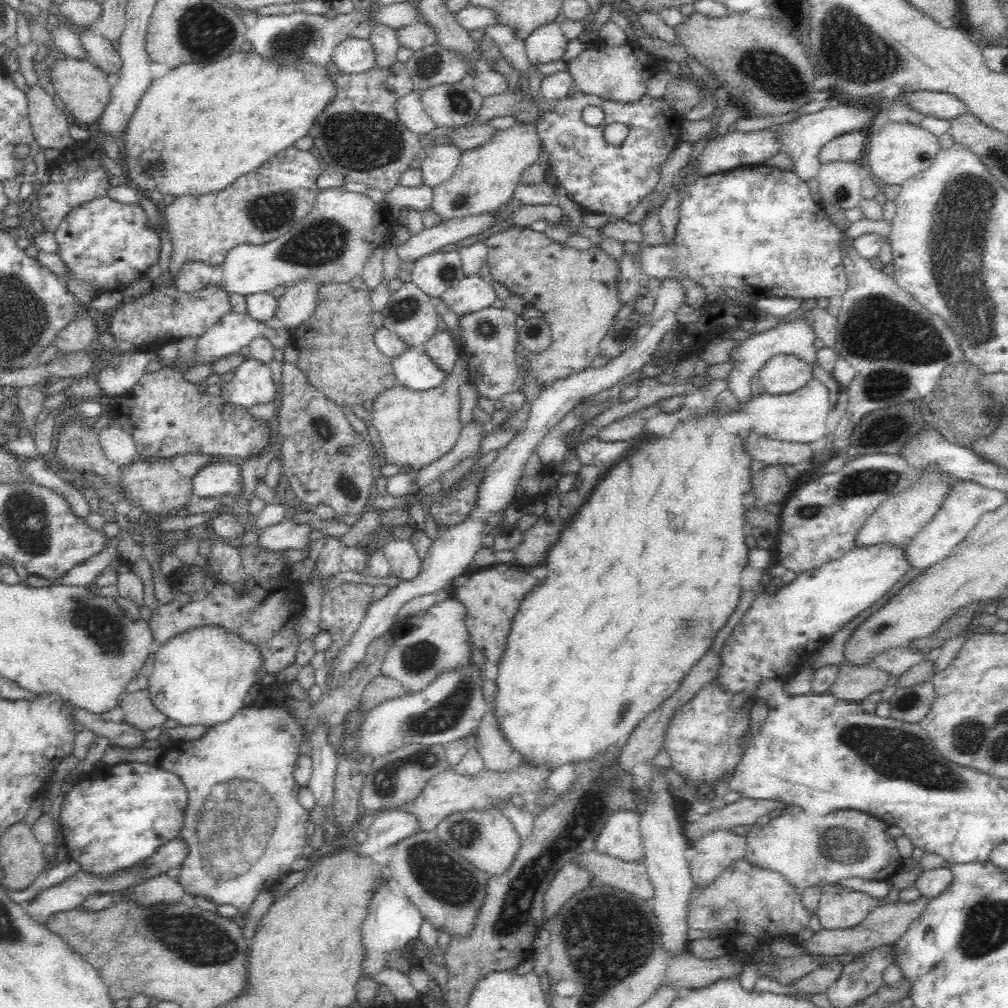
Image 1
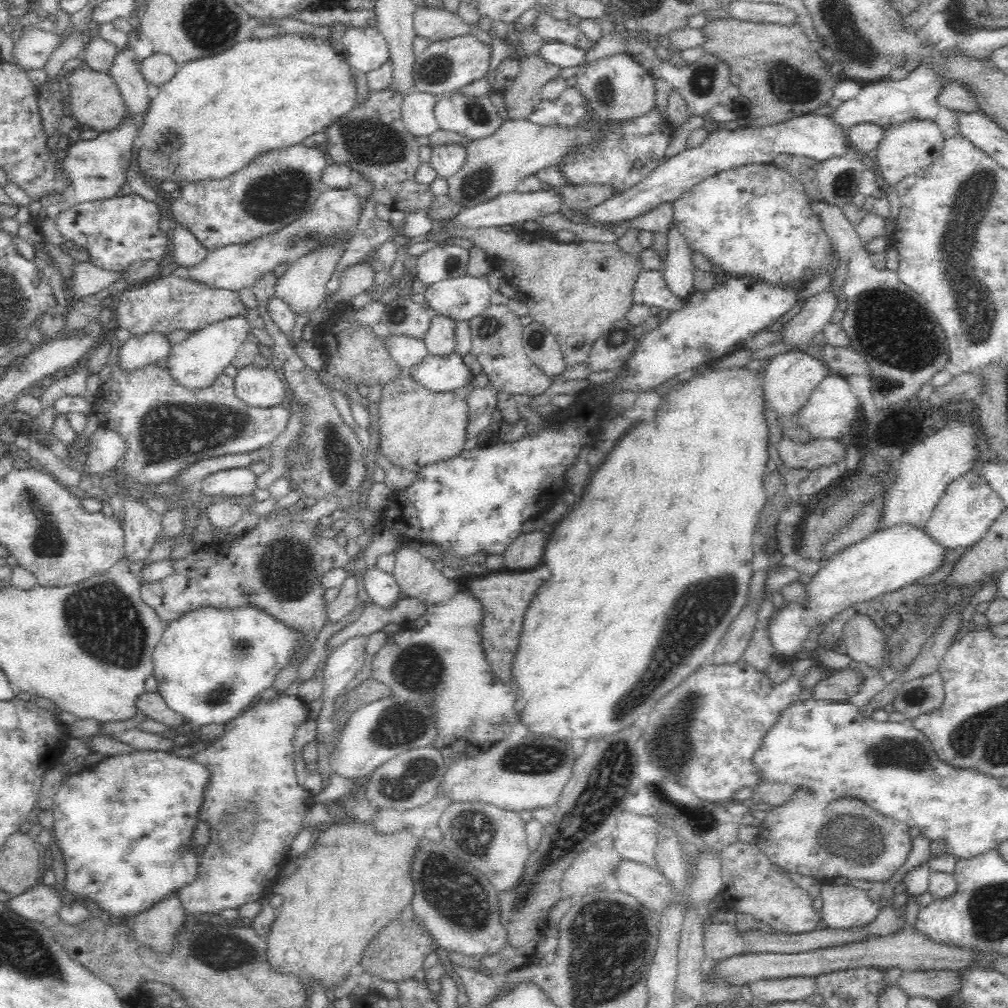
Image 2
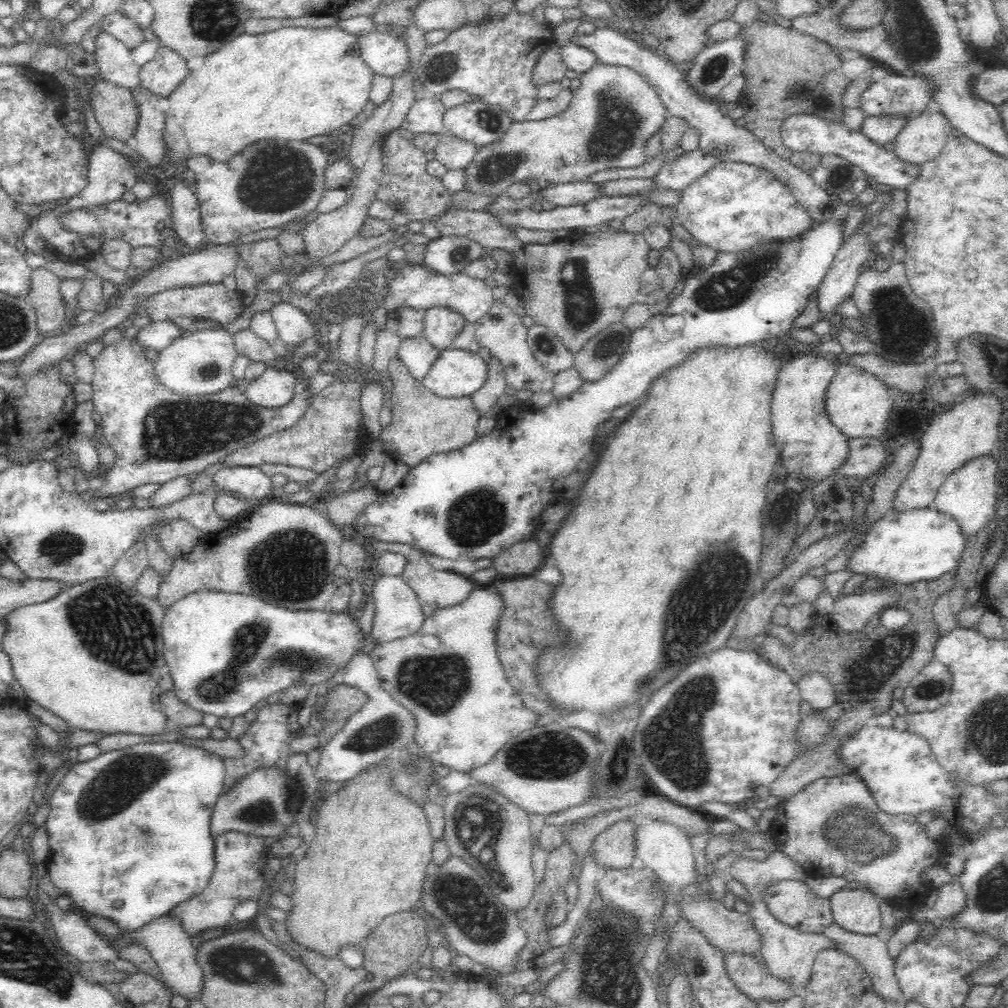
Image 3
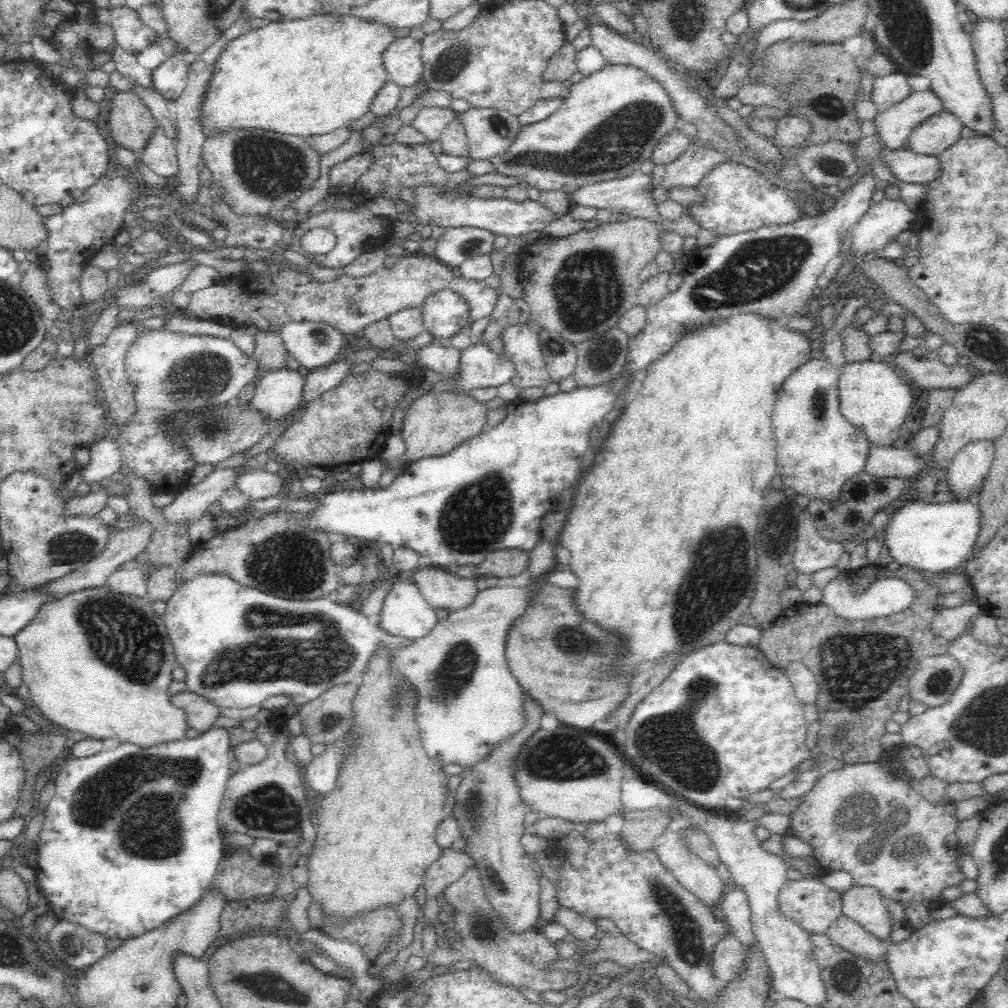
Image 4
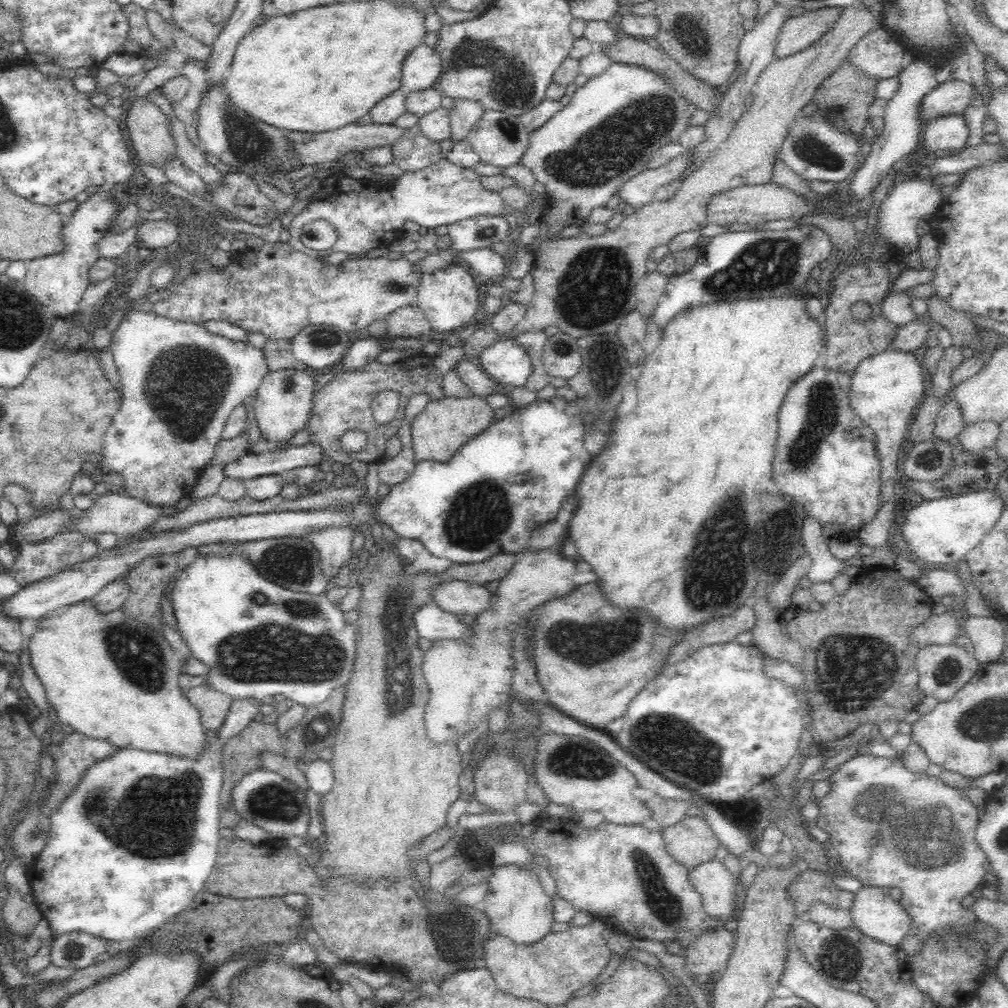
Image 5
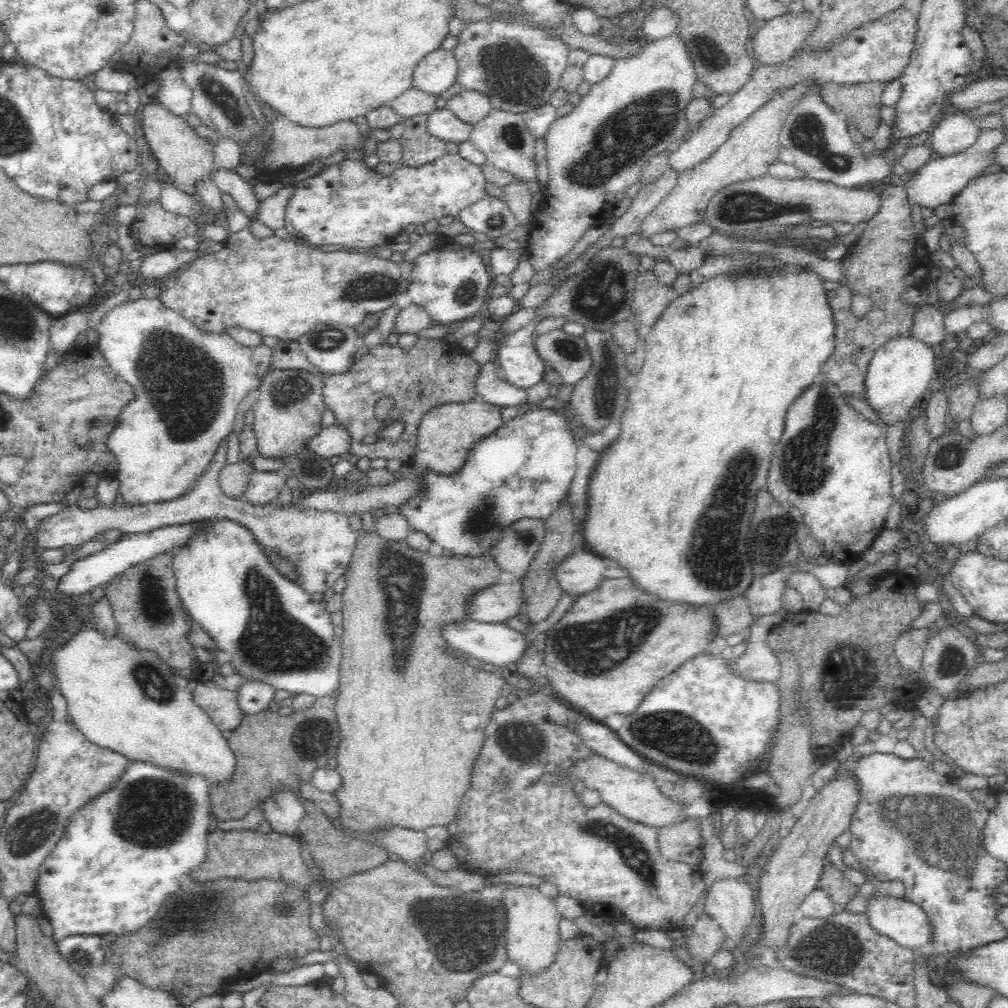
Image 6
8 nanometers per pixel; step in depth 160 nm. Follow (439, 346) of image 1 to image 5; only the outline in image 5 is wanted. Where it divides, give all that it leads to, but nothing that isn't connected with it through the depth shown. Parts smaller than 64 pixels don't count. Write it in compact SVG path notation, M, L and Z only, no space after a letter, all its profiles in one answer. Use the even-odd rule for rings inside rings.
M453 262L432 274L421 274L414 302L422 309L433 332L459 331L482 315L482 308L478 305L478 287L470 268Z

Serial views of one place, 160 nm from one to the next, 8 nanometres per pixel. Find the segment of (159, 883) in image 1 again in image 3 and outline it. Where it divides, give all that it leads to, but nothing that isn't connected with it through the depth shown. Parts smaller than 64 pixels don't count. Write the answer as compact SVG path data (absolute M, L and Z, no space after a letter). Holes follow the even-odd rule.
M169 914L144 925L142 928L131 933L132 939L139 942L150 951L162 973L163 982L174 994L180 994L184 998L199 998L203 989L203 972L197 965L195 948L192 945L191 936L184 931L178 917Z

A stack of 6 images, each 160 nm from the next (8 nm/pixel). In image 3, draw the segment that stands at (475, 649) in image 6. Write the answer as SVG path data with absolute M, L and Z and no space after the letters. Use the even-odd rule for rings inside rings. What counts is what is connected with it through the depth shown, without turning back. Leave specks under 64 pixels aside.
M401 575L380 576L374 583L374 588L371 588L368 592L372 592L371 595L375 605L373 628L370 632L374 642L390 642L403 636L414 634L422 628L422 624L426 620L426 615L422 613L423 602L417 597L414 590L409 585L406 585Z

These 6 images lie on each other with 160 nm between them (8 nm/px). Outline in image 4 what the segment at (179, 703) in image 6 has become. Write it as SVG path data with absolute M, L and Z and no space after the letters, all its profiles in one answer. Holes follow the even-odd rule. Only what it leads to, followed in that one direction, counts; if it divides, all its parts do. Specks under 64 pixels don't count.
M102 585L102 588L78 590L56 599L54 602L44 604L38 610L37 616L34 616L34 620L13 637L18 647L23 682L30 689L30 704L52 724L57 723L68 730L78 730L78 732L86 734L88 738L103 740L115 737L121 743L137 744L142 748L186 738L185 733L189 726L186 722L185 712L174 706L168 696L169 687L173 682L172 670L177 666L173 644L170 642L165 621L154 612L153 604L147 598L117 594L111 592L106 585Z

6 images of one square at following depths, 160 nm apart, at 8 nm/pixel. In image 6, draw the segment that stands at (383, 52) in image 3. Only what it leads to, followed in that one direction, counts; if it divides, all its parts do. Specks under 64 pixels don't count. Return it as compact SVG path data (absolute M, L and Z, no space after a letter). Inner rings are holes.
M436 49L420 60L412 85L432 96L440 95L458 80L458 63L452 51Z

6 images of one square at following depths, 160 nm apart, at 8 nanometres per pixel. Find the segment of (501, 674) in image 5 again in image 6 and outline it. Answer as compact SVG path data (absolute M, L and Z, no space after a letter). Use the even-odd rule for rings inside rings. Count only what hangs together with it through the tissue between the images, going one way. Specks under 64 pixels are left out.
M592 551L577 552L556 566L556 581L563 593L580 596L598 588L615 564Z

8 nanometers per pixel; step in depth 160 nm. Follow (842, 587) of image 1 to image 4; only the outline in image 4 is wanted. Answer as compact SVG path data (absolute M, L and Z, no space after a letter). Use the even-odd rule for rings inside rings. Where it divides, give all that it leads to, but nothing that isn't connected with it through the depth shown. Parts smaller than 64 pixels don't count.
M952 500L930 504L922 501L910 502L889 517L883 530L884 545L892 555L894 563L916 571L932 573L950 572L968 561L978 540L981 514L976 501Z

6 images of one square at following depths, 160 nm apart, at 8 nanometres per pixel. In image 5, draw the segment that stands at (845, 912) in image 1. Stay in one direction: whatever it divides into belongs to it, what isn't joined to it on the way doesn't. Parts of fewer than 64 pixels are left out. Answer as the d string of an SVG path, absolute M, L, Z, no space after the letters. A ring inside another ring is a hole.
M863 886L849 906L853 926L866 936L890 946L899 945L910 932L911 918L902 900L894 899L885 887Z

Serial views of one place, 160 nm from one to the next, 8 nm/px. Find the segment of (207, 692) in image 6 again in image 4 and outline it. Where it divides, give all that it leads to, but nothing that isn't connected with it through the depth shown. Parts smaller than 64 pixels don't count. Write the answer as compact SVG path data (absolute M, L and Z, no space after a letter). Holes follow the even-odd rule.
M189 691L174 694L174 696L170 697L170 702L185 712L189 728L194 728L194 730L201 733L212 728L212 724L214 724L221 712L219 706Z

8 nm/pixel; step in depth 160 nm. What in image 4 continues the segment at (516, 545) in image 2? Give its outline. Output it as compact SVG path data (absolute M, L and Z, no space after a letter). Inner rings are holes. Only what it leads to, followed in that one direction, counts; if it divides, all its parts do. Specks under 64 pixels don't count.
M501 549L492 552L480 565L476 565L476 575L472 579L488 578L488 576L497 579L514 577L525 572L528 566L529 552Z

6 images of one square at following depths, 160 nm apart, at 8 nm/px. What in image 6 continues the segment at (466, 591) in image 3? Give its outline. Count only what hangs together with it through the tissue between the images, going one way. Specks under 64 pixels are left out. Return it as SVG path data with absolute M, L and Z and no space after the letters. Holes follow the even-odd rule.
M522 582L494 584L468 598L468 619L482 623L508 623L526 606Z

